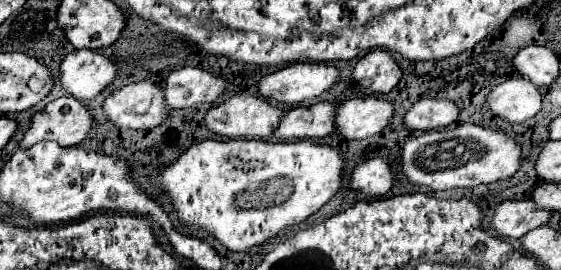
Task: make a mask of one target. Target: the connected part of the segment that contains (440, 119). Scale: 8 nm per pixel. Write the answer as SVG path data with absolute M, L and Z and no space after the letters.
M424 98L418 100L402 118L402 124L410 130L434 130L444 128L458 118L458 108L450 100L434 100Z

